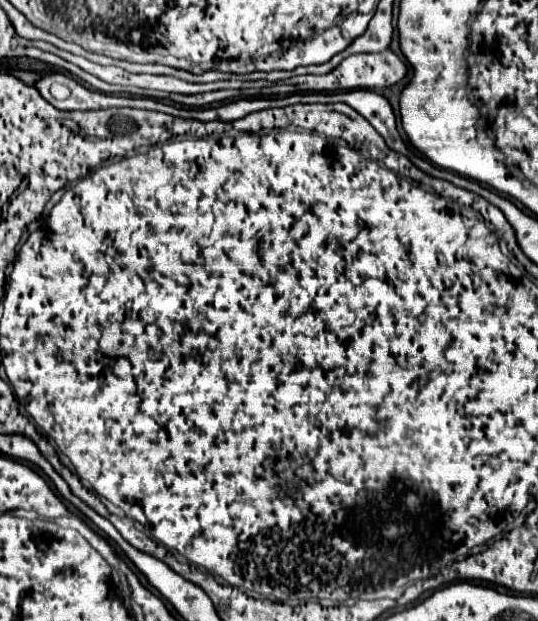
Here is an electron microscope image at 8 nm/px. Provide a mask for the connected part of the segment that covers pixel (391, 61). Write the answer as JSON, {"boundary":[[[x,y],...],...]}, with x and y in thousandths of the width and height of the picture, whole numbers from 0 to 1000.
{"boundary":[[[712,81],[701,87],[660,87],[641,93],[615,119],[597,122],[574,122],[574,148],[623,148],[623,145],[660,145],[660,142],[716,142],[730,138],[757,119],[753,100],[745,100],[742,90],[734,90],[727,81]]]}

